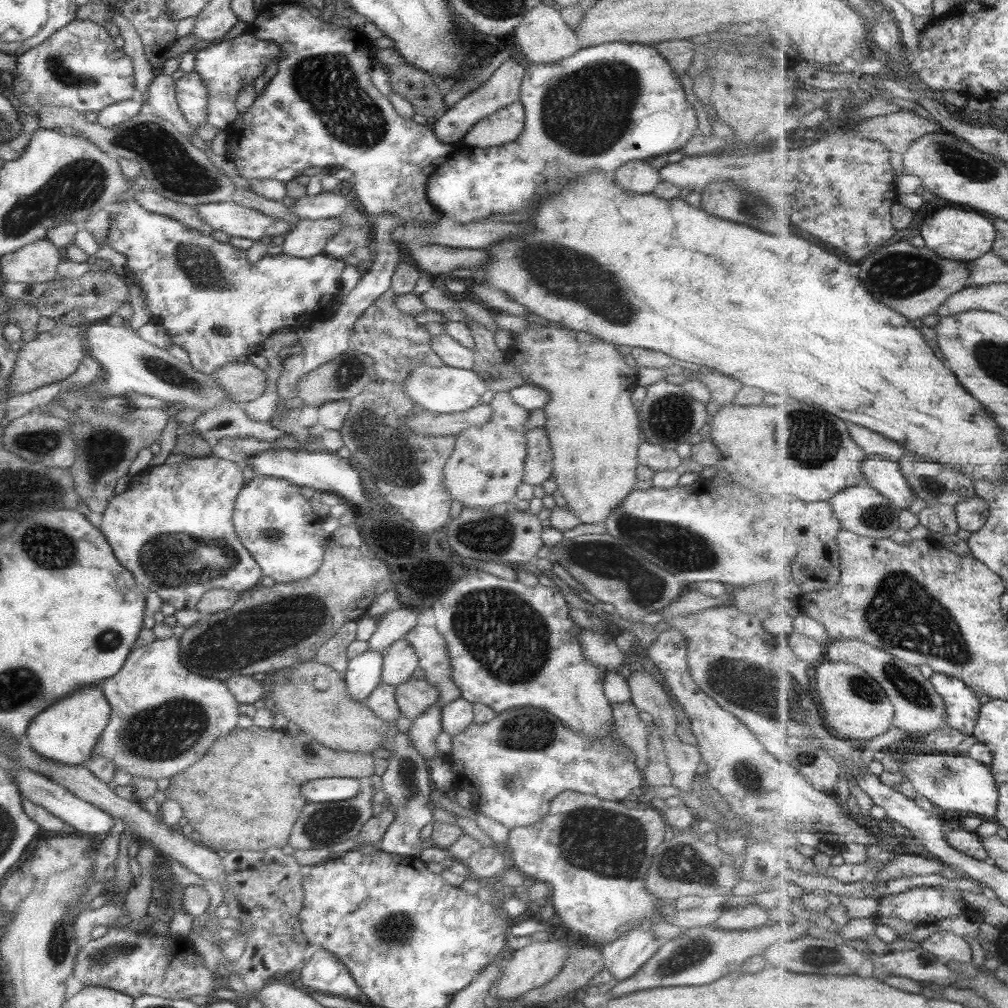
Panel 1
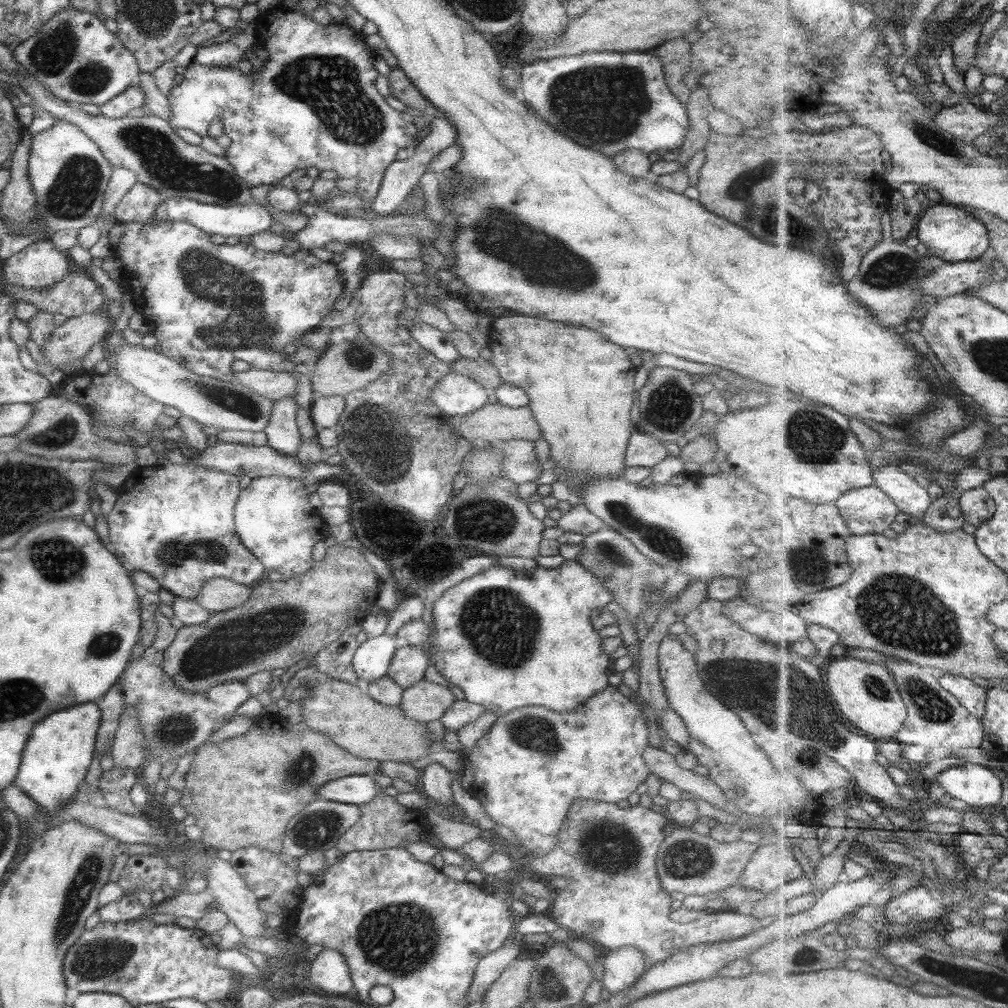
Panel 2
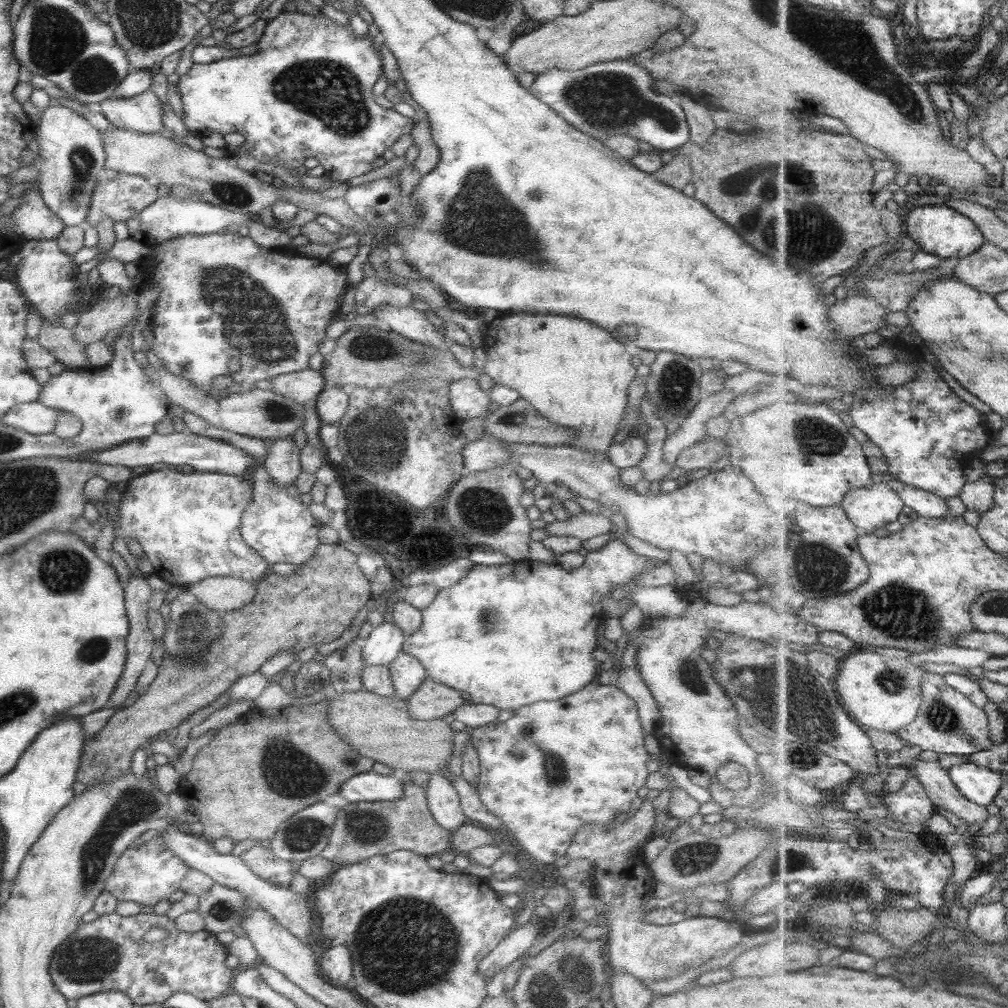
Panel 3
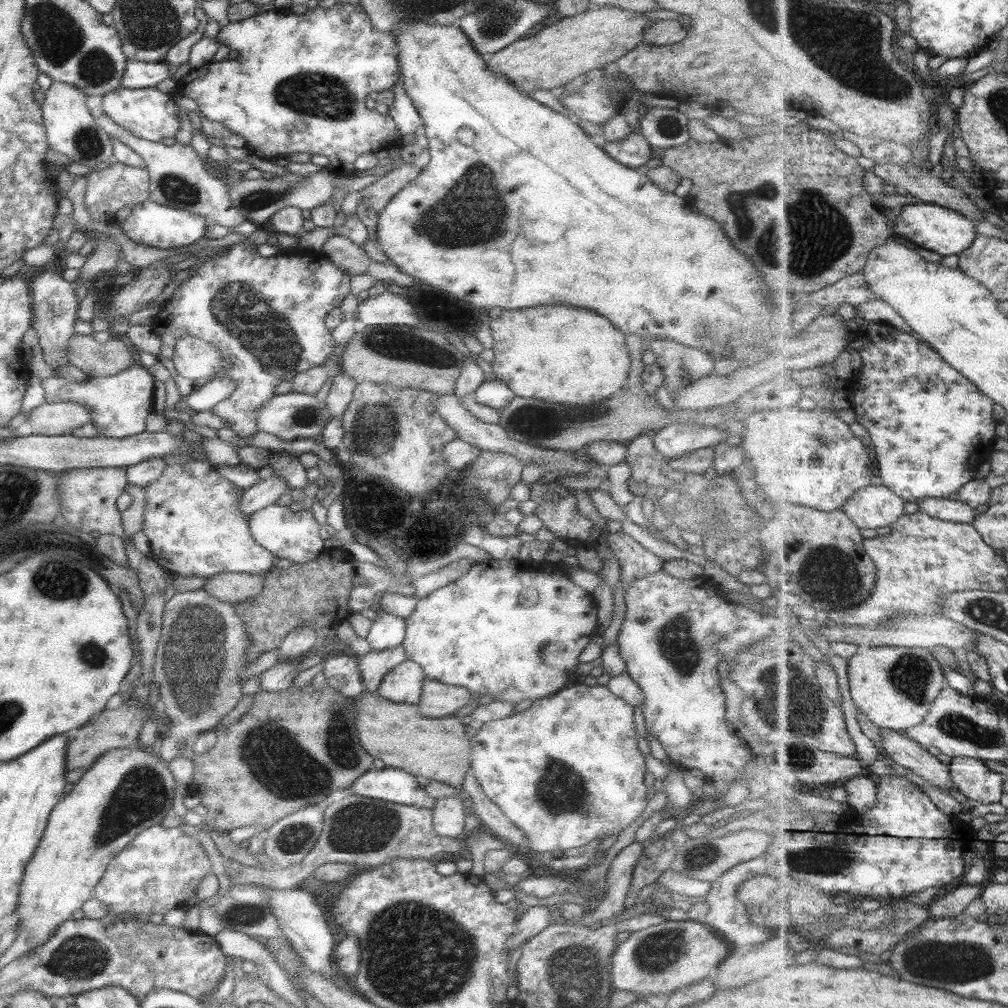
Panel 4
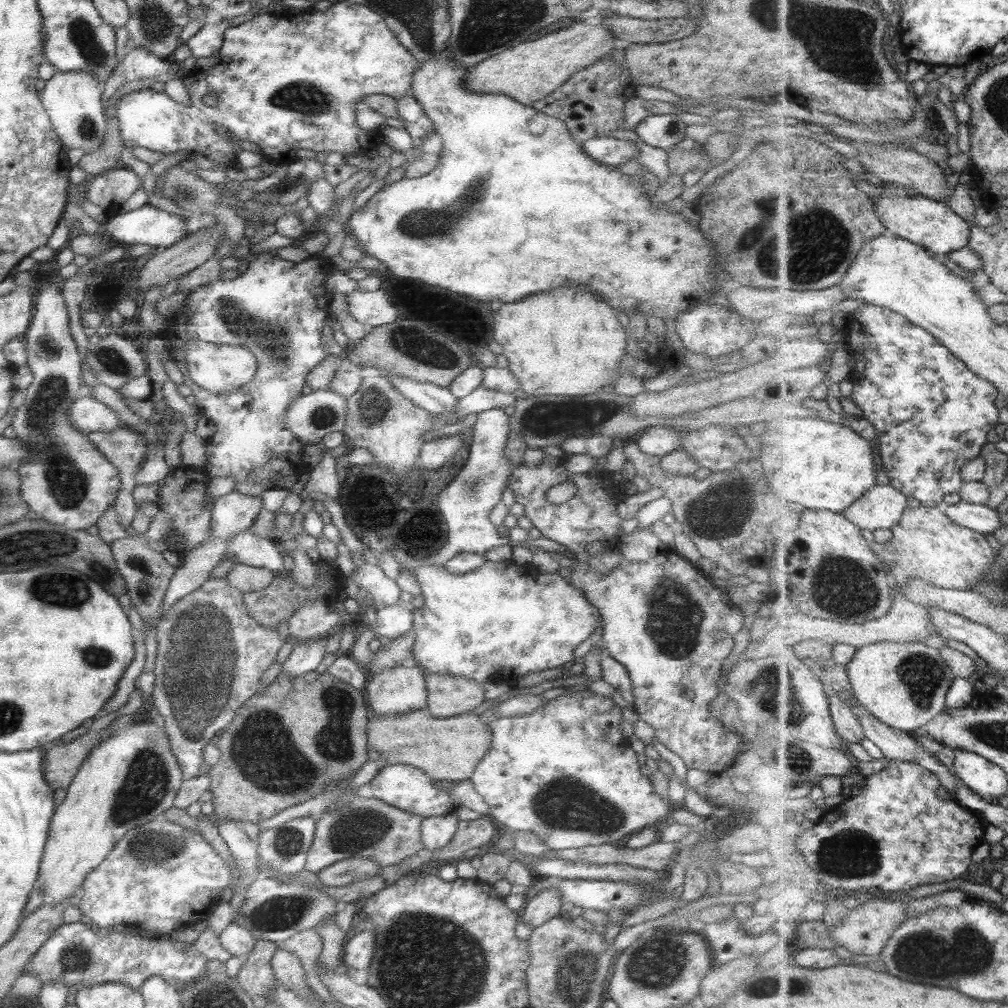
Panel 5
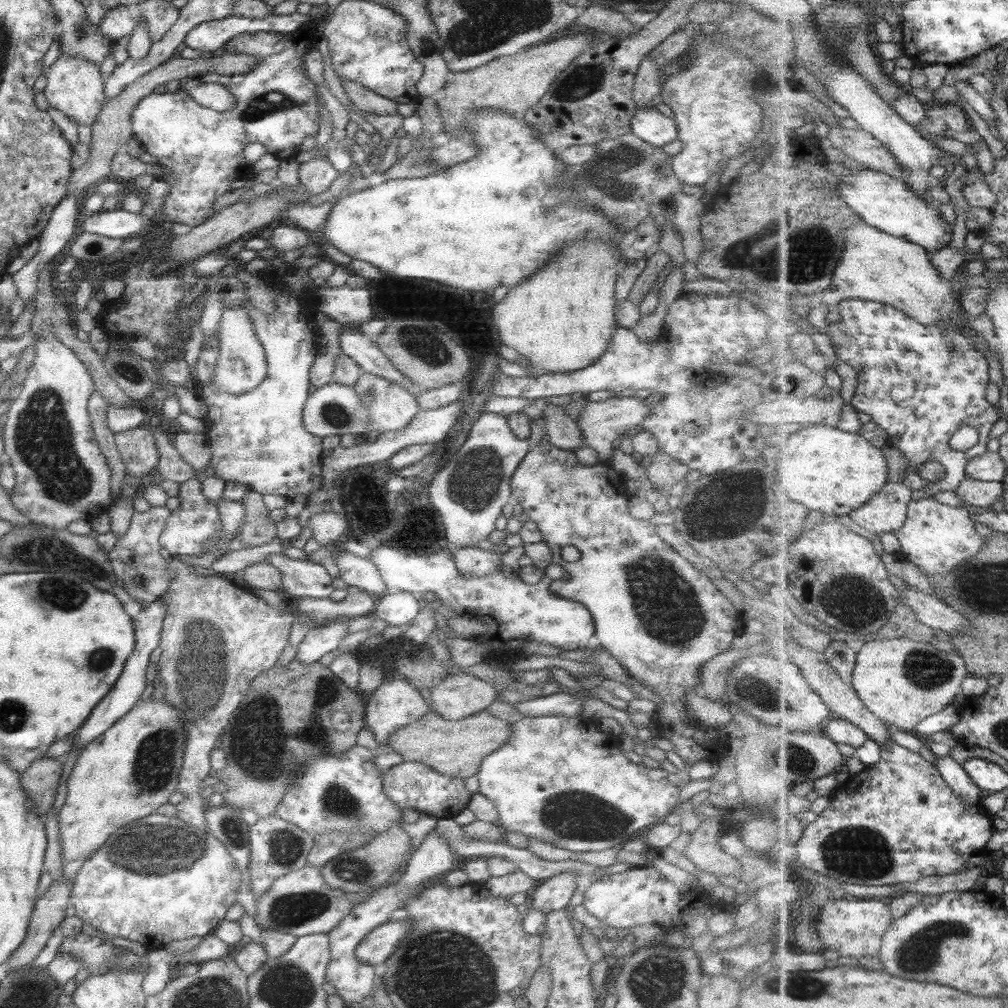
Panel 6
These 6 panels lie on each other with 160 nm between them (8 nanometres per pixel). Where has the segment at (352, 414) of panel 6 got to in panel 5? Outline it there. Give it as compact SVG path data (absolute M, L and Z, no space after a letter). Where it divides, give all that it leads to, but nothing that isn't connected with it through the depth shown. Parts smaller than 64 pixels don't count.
M329 388L312 390L294 398L285 409L284 427L303 446L319 443L329 432L341 432L346 399Z

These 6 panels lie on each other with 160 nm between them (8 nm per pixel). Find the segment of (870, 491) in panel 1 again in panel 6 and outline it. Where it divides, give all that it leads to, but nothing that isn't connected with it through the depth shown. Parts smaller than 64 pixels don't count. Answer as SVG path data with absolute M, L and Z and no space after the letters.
M887 482L880 491L871 502L848 516L876 535L897 532L906 524L913 489L902 482Z

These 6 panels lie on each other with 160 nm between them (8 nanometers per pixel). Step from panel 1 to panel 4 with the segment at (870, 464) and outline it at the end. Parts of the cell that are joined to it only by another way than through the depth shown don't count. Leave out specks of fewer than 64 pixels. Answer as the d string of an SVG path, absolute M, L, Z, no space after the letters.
M923 498L916 502L919 511L947 522L974 524L979 518L973 507L958 500L947 498Z

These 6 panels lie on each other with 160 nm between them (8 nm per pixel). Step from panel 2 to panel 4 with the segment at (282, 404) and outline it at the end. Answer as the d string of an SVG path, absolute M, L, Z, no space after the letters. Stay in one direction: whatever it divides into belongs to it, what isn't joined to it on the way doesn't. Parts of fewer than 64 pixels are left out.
M271 475L265 480L258 480L239 495L237 510L248 519L253 512L275 503L287 489L285 480L276 475Z

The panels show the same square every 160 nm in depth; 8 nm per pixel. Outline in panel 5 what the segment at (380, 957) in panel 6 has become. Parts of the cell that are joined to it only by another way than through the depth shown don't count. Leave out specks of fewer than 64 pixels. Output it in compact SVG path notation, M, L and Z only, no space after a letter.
M363 926L360 932L352 934L351 938L344 942L341 952L341 967L353 970L369 967L373 946L375 946L375 931Z

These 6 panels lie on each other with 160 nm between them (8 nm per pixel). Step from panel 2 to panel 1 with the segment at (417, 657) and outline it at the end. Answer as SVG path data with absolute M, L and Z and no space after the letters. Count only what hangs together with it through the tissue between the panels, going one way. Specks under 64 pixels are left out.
M405 639L392 642L382 653L380 682L395 686L411 678L412 670L417 666L417 657L411 645Z

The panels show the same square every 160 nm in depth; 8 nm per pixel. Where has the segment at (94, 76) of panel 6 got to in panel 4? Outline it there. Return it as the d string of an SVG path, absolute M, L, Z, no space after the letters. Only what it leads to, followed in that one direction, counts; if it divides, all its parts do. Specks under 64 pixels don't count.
M54 81L44 94L39 108L48 149L67 156L69 162L86 166L88 172L109 166L113 162L112 141L93 121L86 105L87 95L83 95L71 85Z

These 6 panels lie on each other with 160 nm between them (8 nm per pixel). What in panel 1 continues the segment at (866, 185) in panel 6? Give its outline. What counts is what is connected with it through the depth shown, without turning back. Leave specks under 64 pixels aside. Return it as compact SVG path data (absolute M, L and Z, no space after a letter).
M955 204L937 209L931 216L924 218L920 226L920 236L926 242L925 247L945 258L968 262L993 250L997 232L992 217Z

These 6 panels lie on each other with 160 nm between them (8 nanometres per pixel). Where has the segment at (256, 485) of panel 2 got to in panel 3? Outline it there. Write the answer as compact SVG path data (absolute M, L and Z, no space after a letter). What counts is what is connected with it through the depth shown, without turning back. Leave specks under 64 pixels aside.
M253 463L247 473L251 475L251 500L245 506L239 523L240 537L271 566L277 562L296 564L307 562L318 544L320 523L313 518L307 506L301 503L299 491L289 486L277 486L269 480L263 466Z

